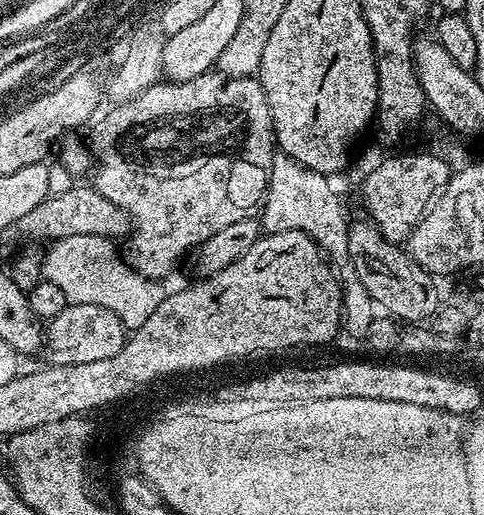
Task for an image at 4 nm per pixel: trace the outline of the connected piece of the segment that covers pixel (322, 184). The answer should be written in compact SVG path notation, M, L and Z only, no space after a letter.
M275 152L270 182L266 188L266 196L260 206L260 225L266 233L280 231L300 231L308 235L323 254L335 266L342 287L342 325L350 333L366 335L369 325L379 316L380 310L374 304L372 295L364 291L364 283L354 274L348 255L348 216L342 210L342 201L334 194L330 186L331 178L324 173L317 173L292 159L287 153Z

